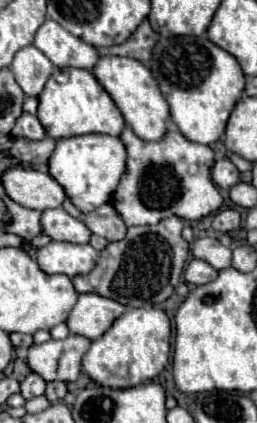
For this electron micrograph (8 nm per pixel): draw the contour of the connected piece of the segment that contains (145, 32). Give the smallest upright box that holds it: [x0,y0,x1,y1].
[100,20,158,62]

